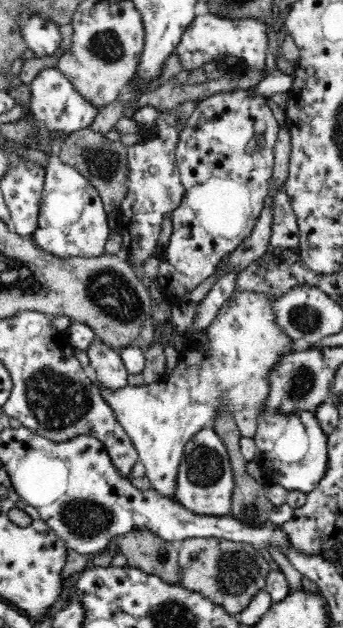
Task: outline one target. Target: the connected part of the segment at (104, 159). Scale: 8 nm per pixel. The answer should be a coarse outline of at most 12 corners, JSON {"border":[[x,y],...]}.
{"border":[[89,128],[56,154],[88,178],[111,212],[120,208],[127,148]]}

